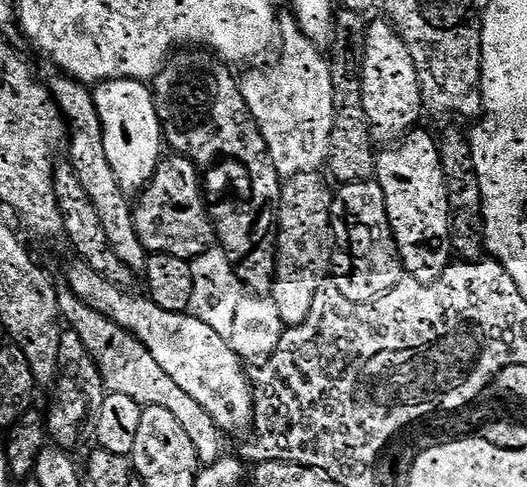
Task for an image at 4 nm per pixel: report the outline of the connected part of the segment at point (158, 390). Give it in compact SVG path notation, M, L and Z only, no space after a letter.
M67 287L57 292L56 302L60 308L63 324L74 330L78 339L86 347L86 351L100 372L100 378L104 381L104 387L108 393L126 395L142 407L145 405L166 407L166 411L170 411L170 415L174 415L174 419L182 423L186 436L190 438L190 443L194 443L194 451L198 455L201 466L207 467L220 460L222 430L214 423L206 407L202 407L195 399L190 399L190 395L186 395L186 391L182 391L182 387L178 387L178 383L174 383L174 379L170 379L170 375L166 375L166 371L158 367L154 355L146 351L146 347L137 337L118 327L106 315L94 311L94 307L82 303L82 299L75 297L71 289Z

